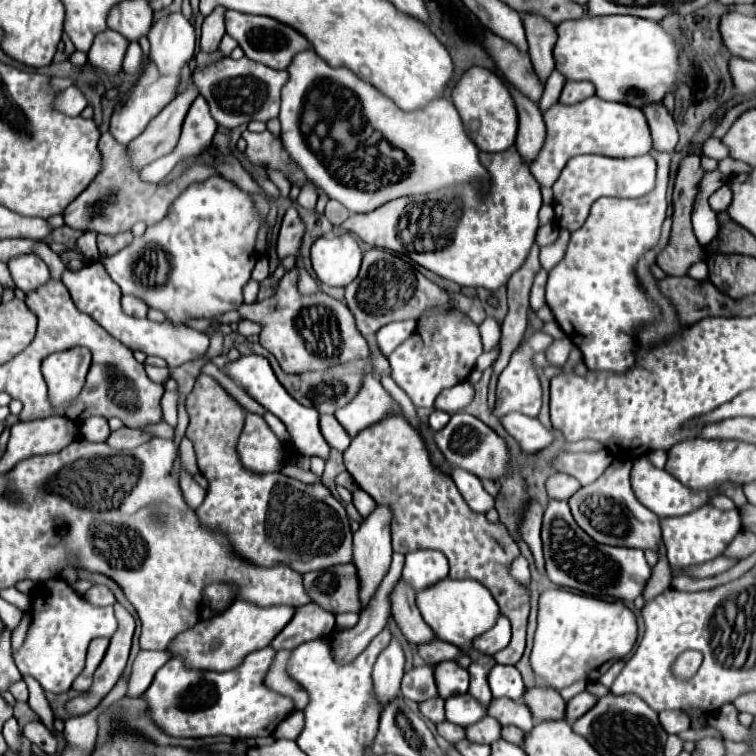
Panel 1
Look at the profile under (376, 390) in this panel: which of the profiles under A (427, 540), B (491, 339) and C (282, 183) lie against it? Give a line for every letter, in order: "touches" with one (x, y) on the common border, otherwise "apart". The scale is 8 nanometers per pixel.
A: touches (376, 421)
B: apart
C: apart

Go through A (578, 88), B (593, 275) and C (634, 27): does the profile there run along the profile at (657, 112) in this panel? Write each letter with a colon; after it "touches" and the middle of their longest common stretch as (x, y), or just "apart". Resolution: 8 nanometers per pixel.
A: apart
B: touches (661, 152)
C: touches (651, 104)

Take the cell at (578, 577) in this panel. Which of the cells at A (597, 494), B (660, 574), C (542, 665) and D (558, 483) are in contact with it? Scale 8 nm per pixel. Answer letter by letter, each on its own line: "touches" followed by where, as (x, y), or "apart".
A: touches (592, 537)
B: touches (647, 582)
C: touches (599, 596)
D: touches (558, 499)

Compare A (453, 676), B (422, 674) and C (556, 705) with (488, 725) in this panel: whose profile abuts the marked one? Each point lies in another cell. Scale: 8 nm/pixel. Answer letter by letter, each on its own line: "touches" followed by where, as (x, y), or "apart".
A: apart
B: apart
C: apart

